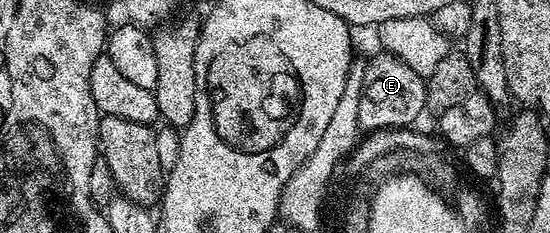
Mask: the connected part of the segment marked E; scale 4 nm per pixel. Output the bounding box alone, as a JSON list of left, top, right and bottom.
[357,53,427,133]

